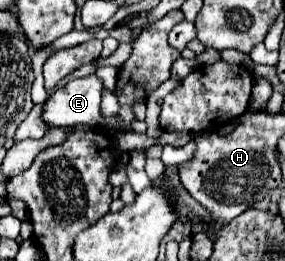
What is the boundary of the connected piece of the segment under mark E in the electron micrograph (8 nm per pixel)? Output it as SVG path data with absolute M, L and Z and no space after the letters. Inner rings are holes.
M95 74L67 82L49 96L43 106L41 120L47 126L85 124L93 132L105 132L105 136L113 136L113 130L101 118L101 88L103 82Z

